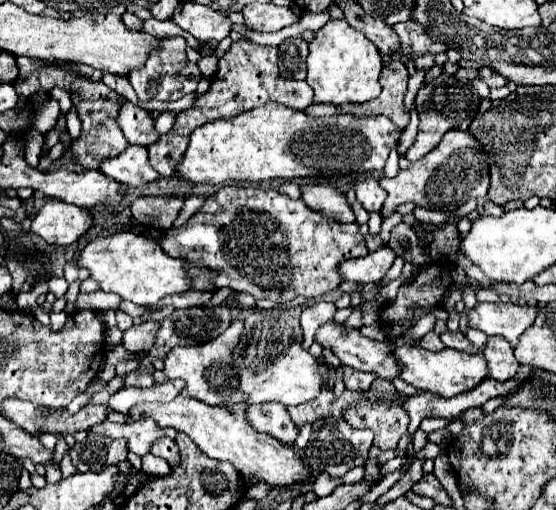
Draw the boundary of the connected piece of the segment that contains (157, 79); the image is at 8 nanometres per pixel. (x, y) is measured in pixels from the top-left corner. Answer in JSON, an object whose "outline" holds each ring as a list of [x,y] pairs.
{"outline":[[[171,35],[171,37],[161,37],[157,39],[157,47],[151,49],[151,55],[147,57],[147,63],[143,69],[135,69],[131,71],[131,75],[127,75],[127,79],[131,81],[139,101],[177,101],[183,95],[191,93],[197,89],[199,81],[201,81],[201,73],[197,63],[191,63],[187,59],[187,41],[181,35]]]}

